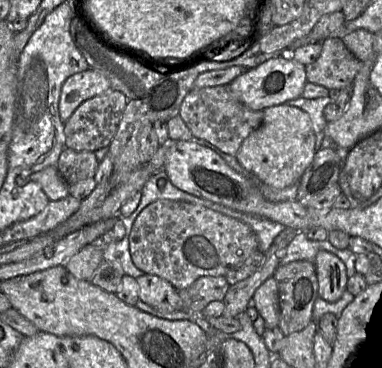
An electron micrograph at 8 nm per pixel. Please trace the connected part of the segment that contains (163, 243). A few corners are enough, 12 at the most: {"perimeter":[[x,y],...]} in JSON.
{"perimeter":[[159,199],[135,218],[132,262],[177,290],[258,250],[246,223]]}

